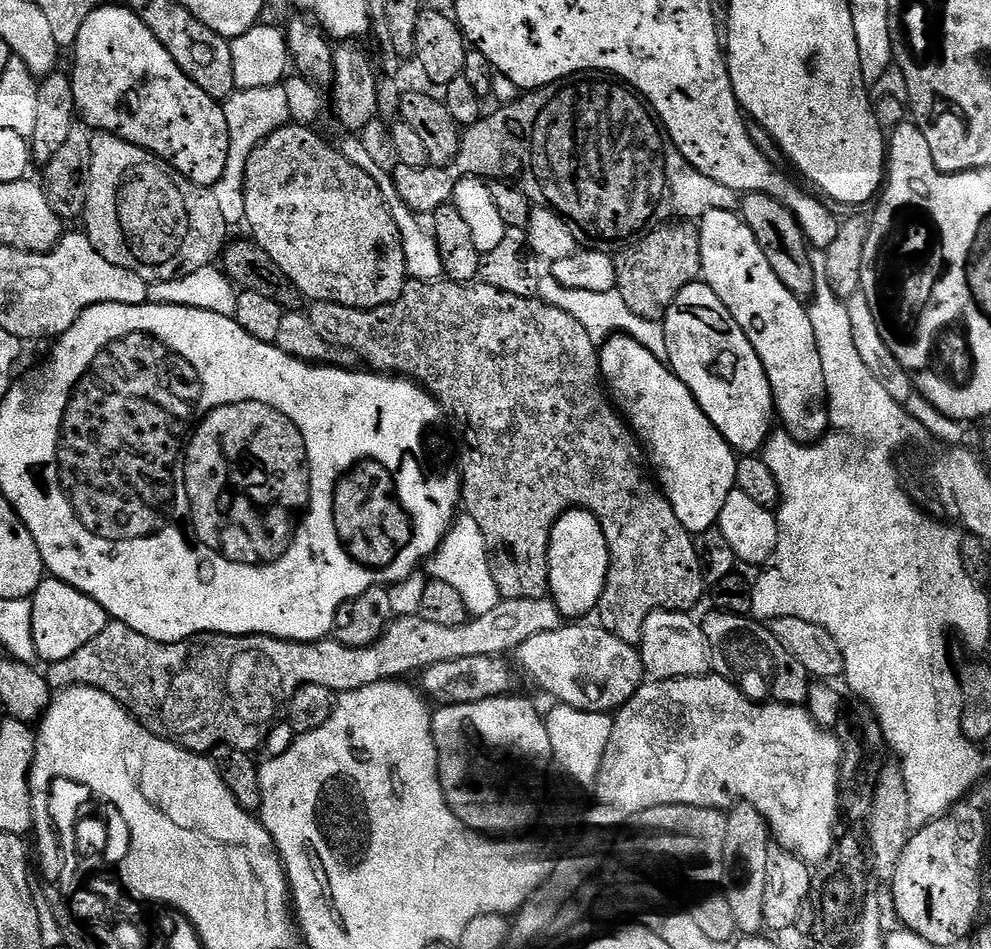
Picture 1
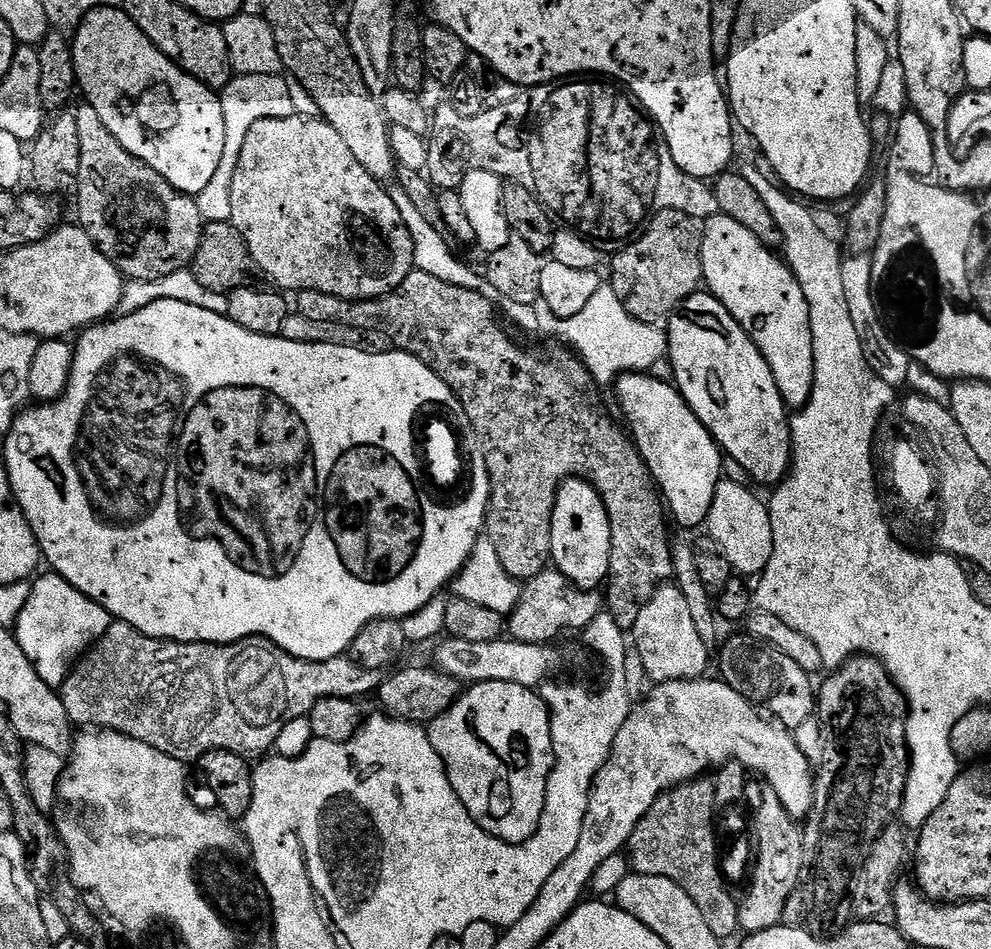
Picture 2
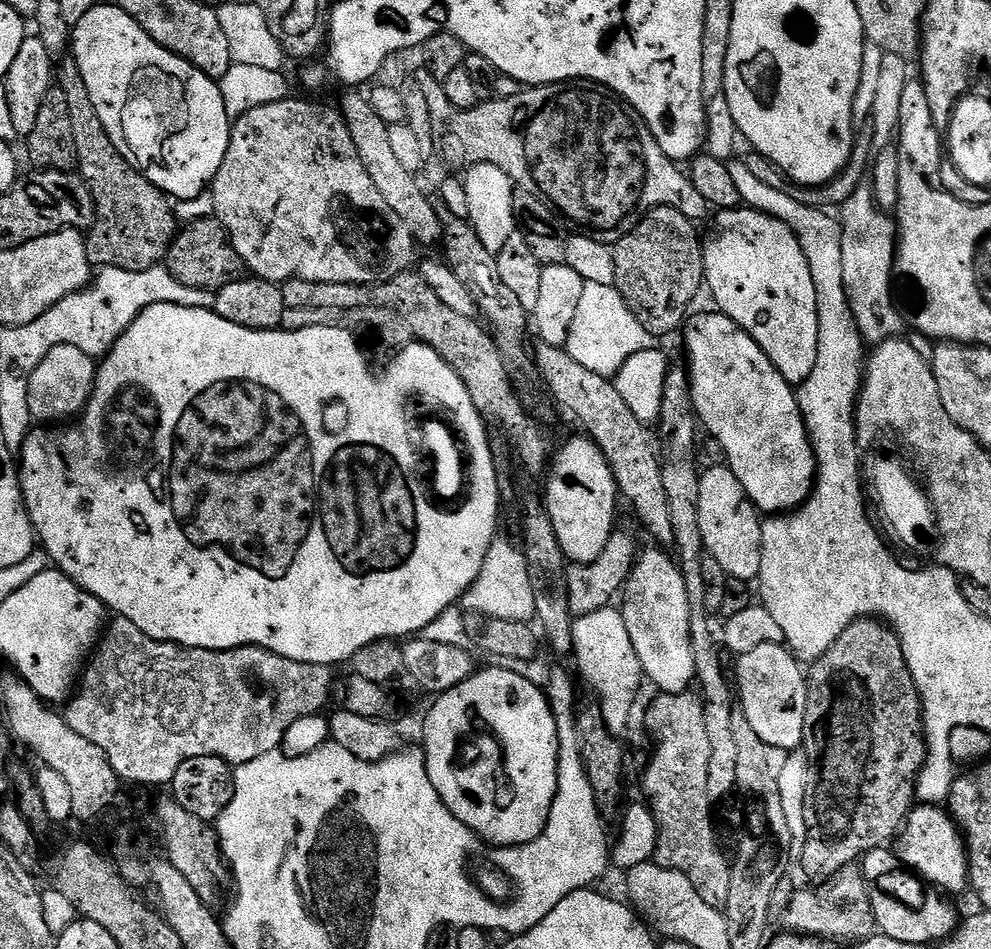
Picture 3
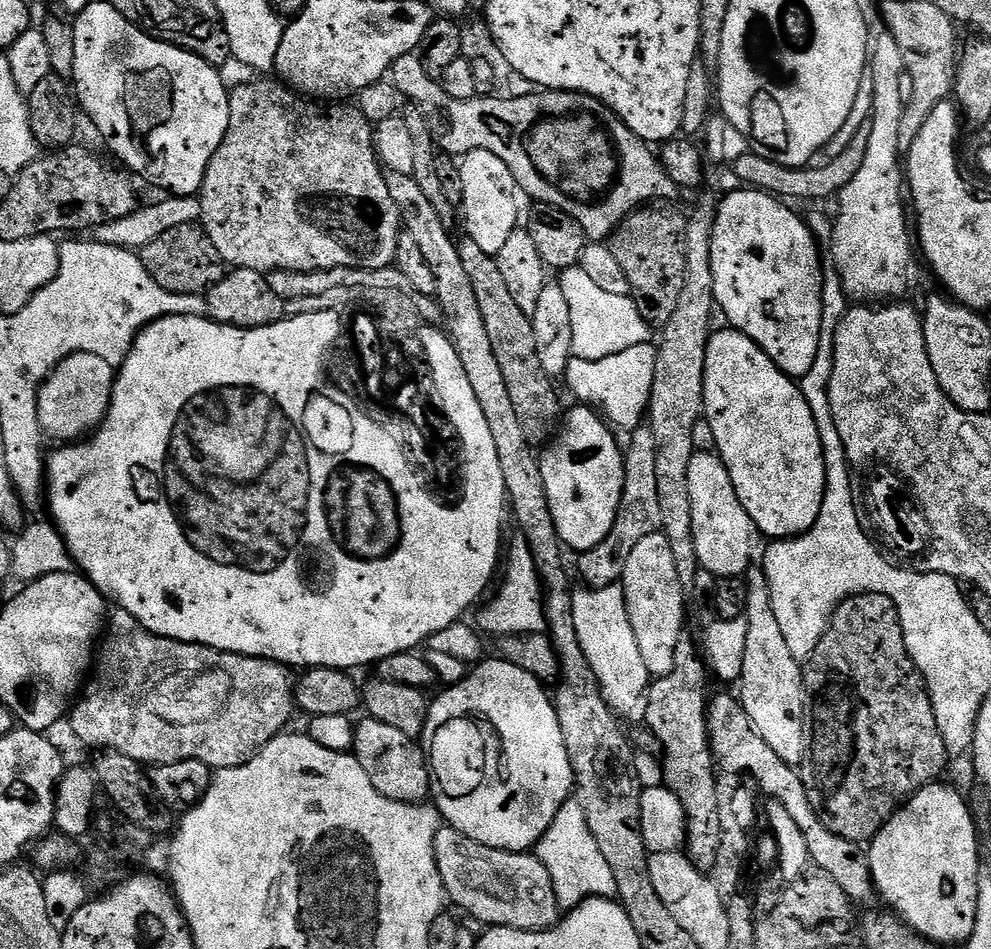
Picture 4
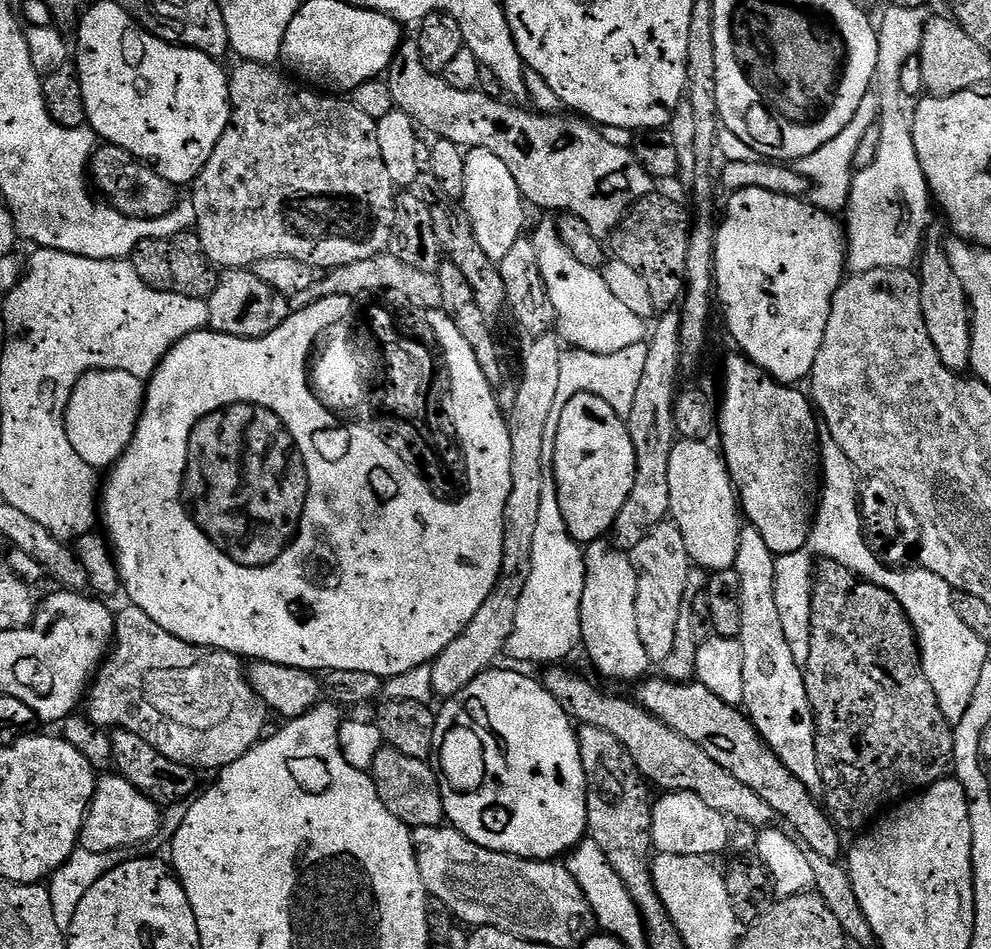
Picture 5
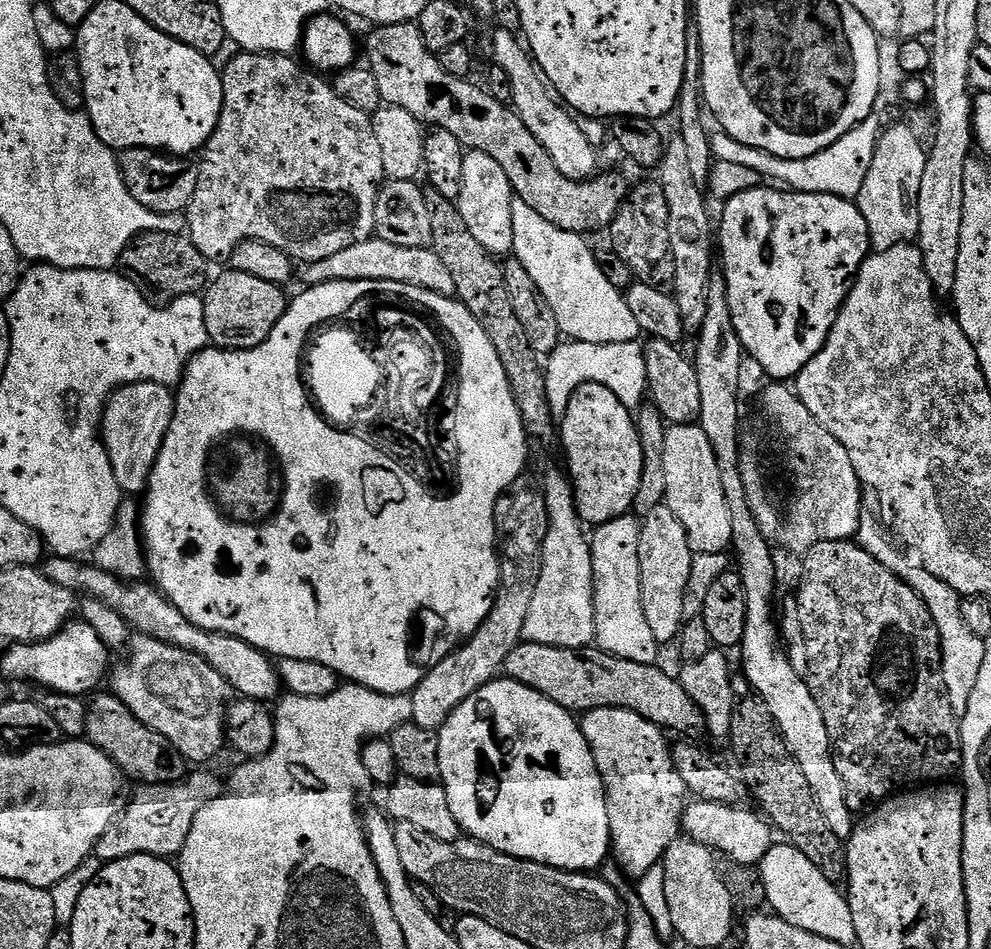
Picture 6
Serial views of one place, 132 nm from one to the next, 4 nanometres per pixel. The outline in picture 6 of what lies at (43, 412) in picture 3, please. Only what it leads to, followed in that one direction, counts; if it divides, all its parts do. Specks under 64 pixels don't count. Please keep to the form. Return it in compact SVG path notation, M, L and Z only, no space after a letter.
M138 382L116 389L108 398L104 416L100 420L100 438L114 466L114 478L118 478L121 493L143 493L148 486L148 479L154 470L166 430L176 413L176 398L173 389L167 384Z

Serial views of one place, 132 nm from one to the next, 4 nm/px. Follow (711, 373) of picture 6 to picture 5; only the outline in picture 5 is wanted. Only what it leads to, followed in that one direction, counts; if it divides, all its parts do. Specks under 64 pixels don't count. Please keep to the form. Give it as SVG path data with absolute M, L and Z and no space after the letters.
M751 526L740 529L738 538L738 558L736 559L736 573L742 582L742 630L738 637L742 646L742 654L746 654L746 663L742 666L742 682L744 683L743 711L746 713L756 733L772 748L772 753L806 786L806 790L817 798L824 795L824 783L820 767L816 761L816 723L812 717L812 707L806 694L804 685L804 670L794 662L794 654L790 654L790 645L786 643L786 633L782 631L782 618L778 618L778 602L774 582L776 581L776 557L770 546L762 539L762 534Z

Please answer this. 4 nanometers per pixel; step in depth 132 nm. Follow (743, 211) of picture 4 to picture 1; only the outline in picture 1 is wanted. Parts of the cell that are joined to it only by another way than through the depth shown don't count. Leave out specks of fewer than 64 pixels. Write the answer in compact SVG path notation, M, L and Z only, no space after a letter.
M709 210L706 215L700 217L698 227L700 230L700 249L702 250L702 266L700 270L703 283L708 284L710 290L714 290L714 294L718 294L718 298L722 298L722 306L726 306L726 310L730 310L734 322L738 322L738 326L742 326L742 334L746 334L746 338L750 338L750 346L754 346L754 350L766 370L766 378L770 382L770 390L772 391L774 412L778 417L779 423L780 420L784 423L781 425L795 440L801 442L815 442L819 440L828 431L828 395L826 394L826 378L822 374L822 358L818 354L818 342L814 342L814 326L810 326L810 318L808 317L805 301L801 297L794 295L790 290L786 290L786 286L782 286L782 282L778 282L778 274L774 274L774 270L770 270L770 262L766 262L766 254L762 254L762 246L758 246L750 226L746 226L746 222L741 220L736 212Z

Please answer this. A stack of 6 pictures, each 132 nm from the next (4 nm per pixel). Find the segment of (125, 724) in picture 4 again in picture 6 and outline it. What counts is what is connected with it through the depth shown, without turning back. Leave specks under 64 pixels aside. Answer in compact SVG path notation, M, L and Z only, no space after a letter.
M133 635L128 654L128 661L118 665L117 668L115 665L111 673L111 695L117 696L127 706L128 712L138 718L138 722L162 734L162 738L166 738L170 746L174 746L174 750L184 755L189 765L207 765L204 763L214 759L219 754L220 747L225 747L226 744L226 713L230 703L230 689L222 674L218 674L218 670L214 670L210 662L198 658L198 654L175 648L166 642L158 642L149 636Z

